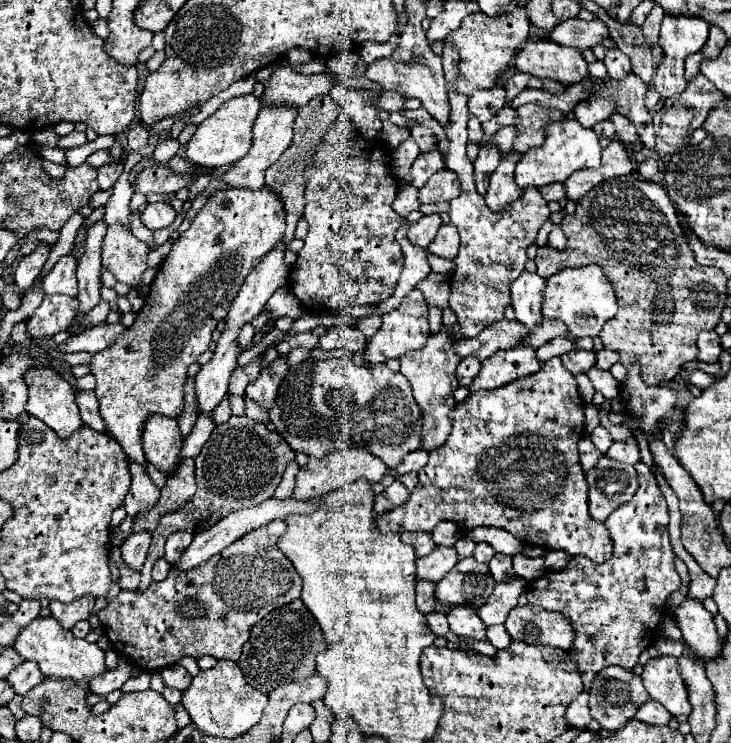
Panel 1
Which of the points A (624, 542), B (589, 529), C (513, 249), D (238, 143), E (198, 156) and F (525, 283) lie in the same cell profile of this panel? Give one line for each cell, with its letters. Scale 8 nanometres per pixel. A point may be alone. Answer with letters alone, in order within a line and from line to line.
A
B
C
D E
F

